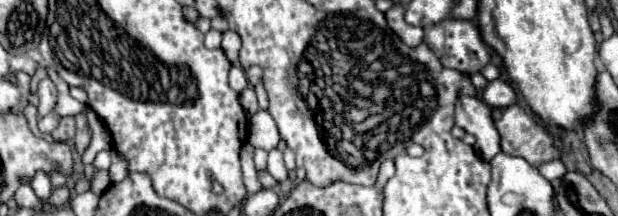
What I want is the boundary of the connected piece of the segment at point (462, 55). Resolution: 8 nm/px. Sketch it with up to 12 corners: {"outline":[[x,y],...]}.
{"outline":[[444,19],[444,67],[472,75],[490,53],[472,21]]}

